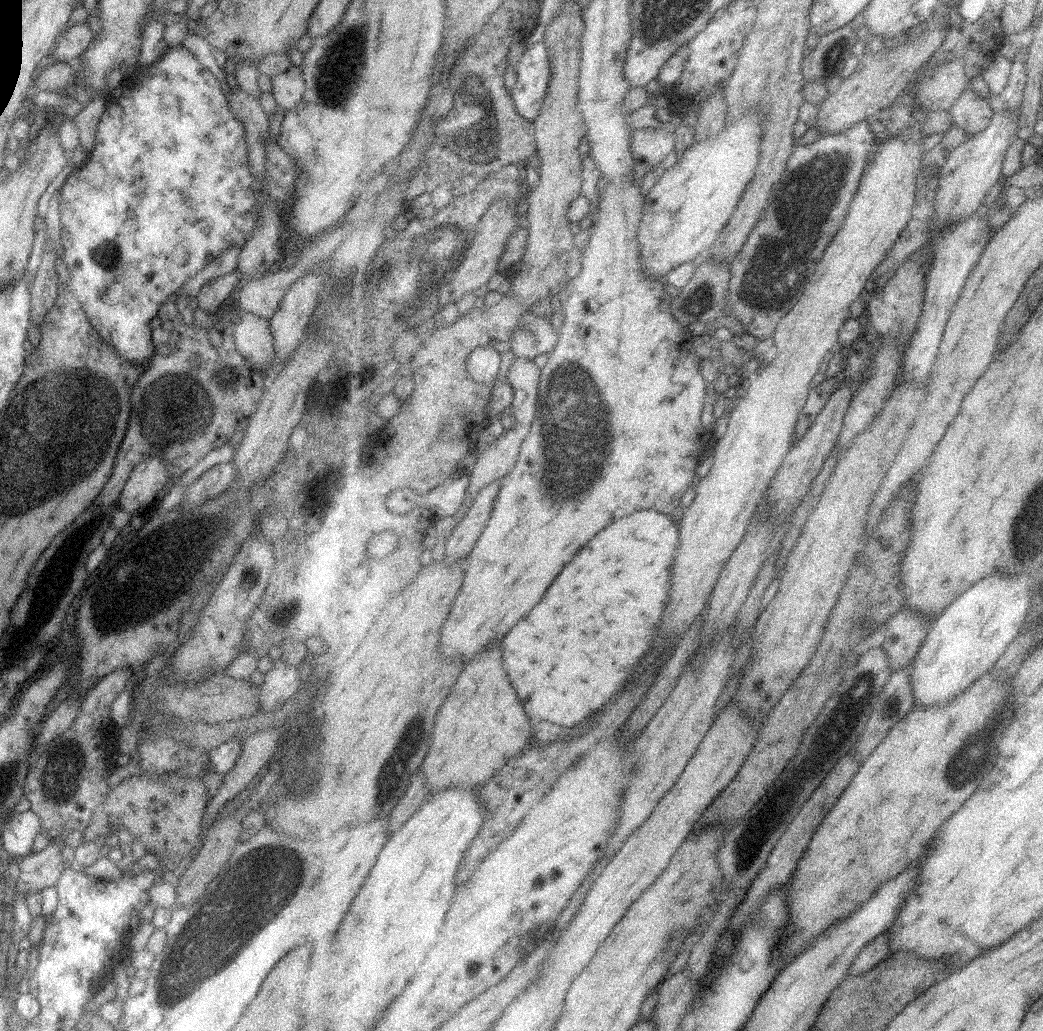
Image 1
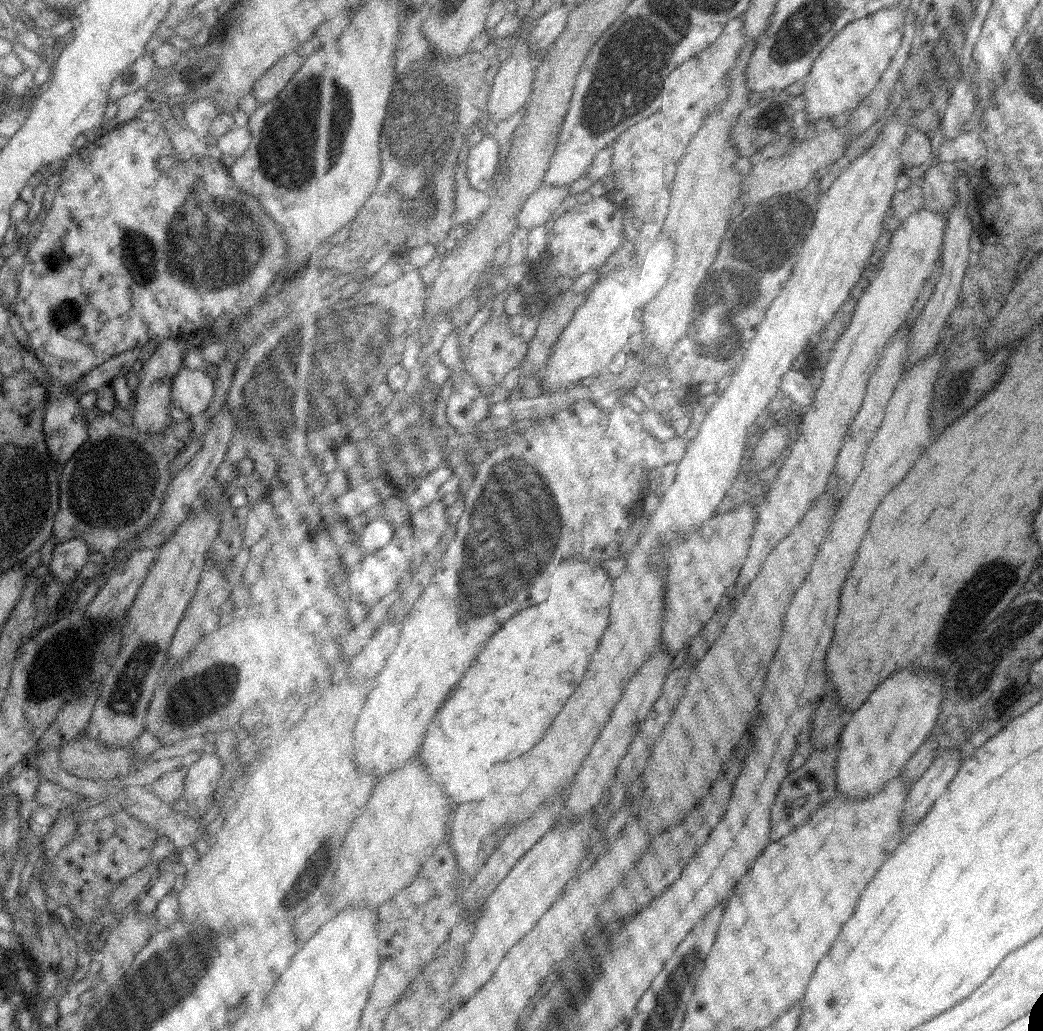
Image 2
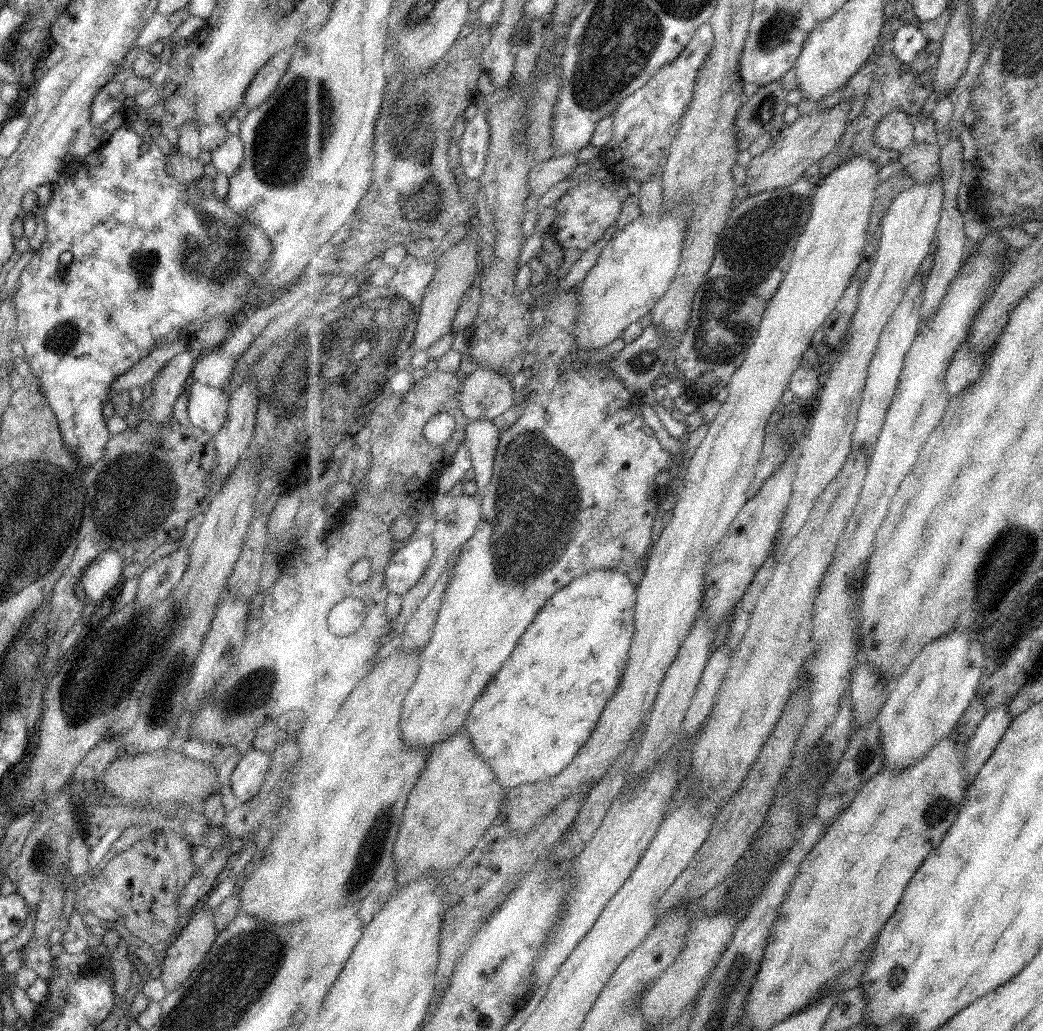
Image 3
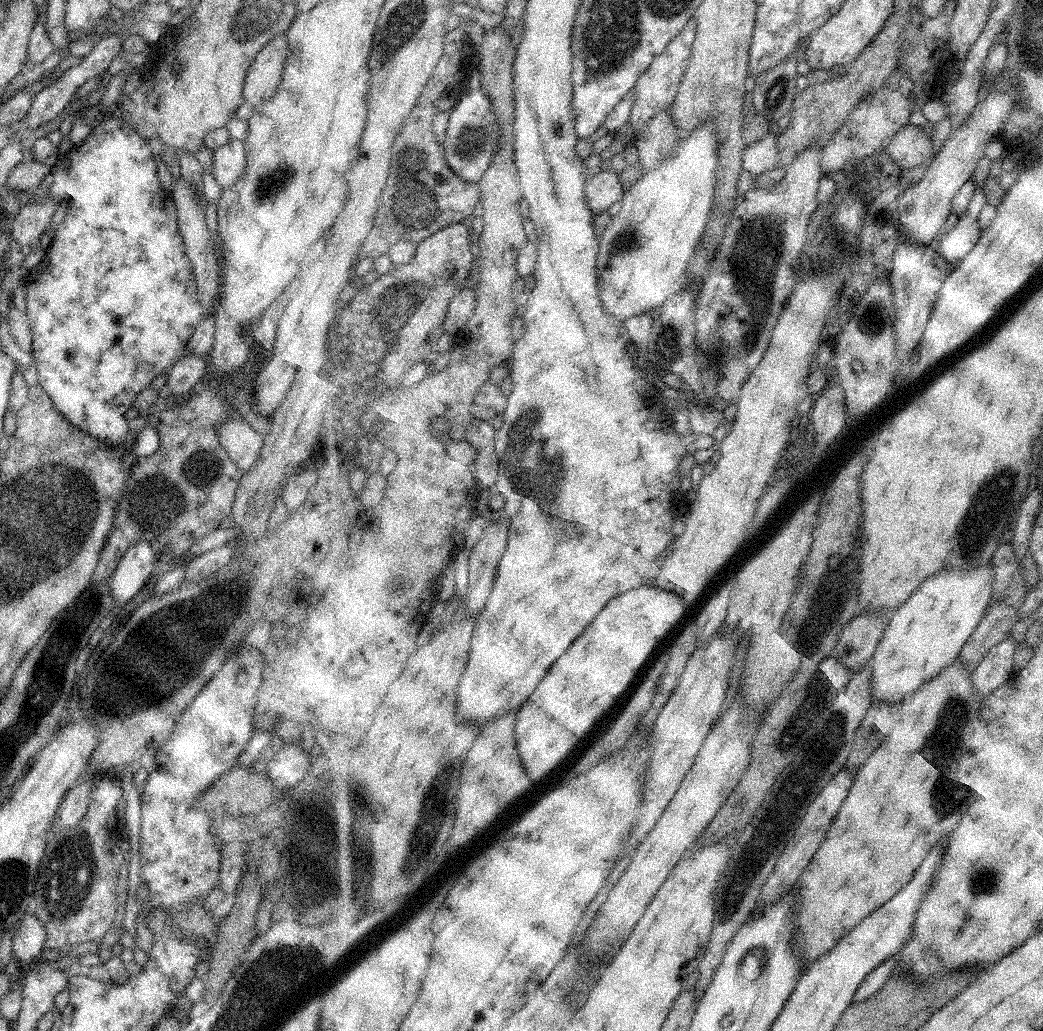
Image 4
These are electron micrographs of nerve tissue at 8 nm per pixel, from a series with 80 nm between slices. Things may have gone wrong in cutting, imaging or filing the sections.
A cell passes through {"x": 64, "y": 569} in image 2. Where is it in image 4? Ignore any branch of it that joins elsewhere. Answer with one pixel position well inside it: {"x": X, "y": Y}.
{"x": 129, "y": 576}

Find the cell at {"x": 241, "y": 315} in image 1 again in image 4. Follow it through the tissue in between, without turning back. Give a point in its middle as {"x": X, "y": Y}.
{"x": 242, "y": 445}

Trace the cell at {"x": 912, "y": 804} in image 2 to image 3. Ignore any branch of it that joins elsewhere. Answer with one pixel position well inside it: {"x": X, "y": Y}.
{"x": 981, "y": 748}

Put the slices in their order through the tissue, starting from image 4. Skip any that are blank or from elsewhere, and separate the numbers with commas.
4, 1, 3, 2

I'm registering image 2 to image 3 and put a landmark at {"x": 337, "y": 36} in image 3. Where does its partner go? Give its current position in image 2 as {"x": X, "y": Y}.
{"x": 355, "y": 38}

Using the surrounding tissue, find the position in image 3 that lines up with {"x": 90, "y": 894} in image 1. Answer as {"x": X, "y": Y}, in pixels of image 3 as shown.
{"x": 78, "y": 979}

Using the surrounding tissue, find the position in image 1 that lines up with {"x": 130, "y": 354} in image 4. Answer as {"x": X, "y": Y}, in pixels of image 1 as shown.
{"x": 160, "y": 261}

